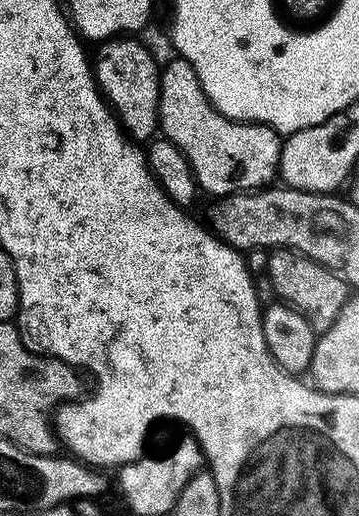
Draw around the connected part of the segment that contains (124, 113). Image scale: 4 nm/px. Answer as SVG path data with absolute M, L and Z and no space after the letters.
M112 37L100 42L96 51L93 51L93 74L95 82L103 98L107 100L120 127L127 132L130 138L136 141L150 141L156 138L159 126L159 72L160 64L155 64L151 51L143 43L138 43L135 37Z

